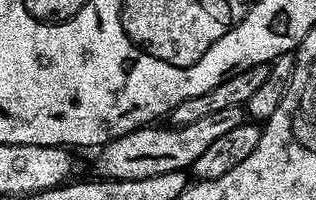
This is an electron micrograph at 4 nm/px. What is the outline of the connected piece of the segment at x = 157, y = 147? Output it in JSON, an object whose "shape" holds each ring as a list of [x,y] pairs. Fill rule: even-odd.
{"shape":[[[242,107],[229,110],[217,110],[217,114],[208,114],[197,122],[187,126],[173,128],[170,126],[148,126],[138,128],[121,138],[109,141],[98,149],[99,157],[95,160],[95,168],[100,177],[109,180],[136,180],[137,178],[153,178],[153,174],[169,174],[190,169],[197,160],[221,134],[229,134],[238,124],[244,123],[245,112]]]}

